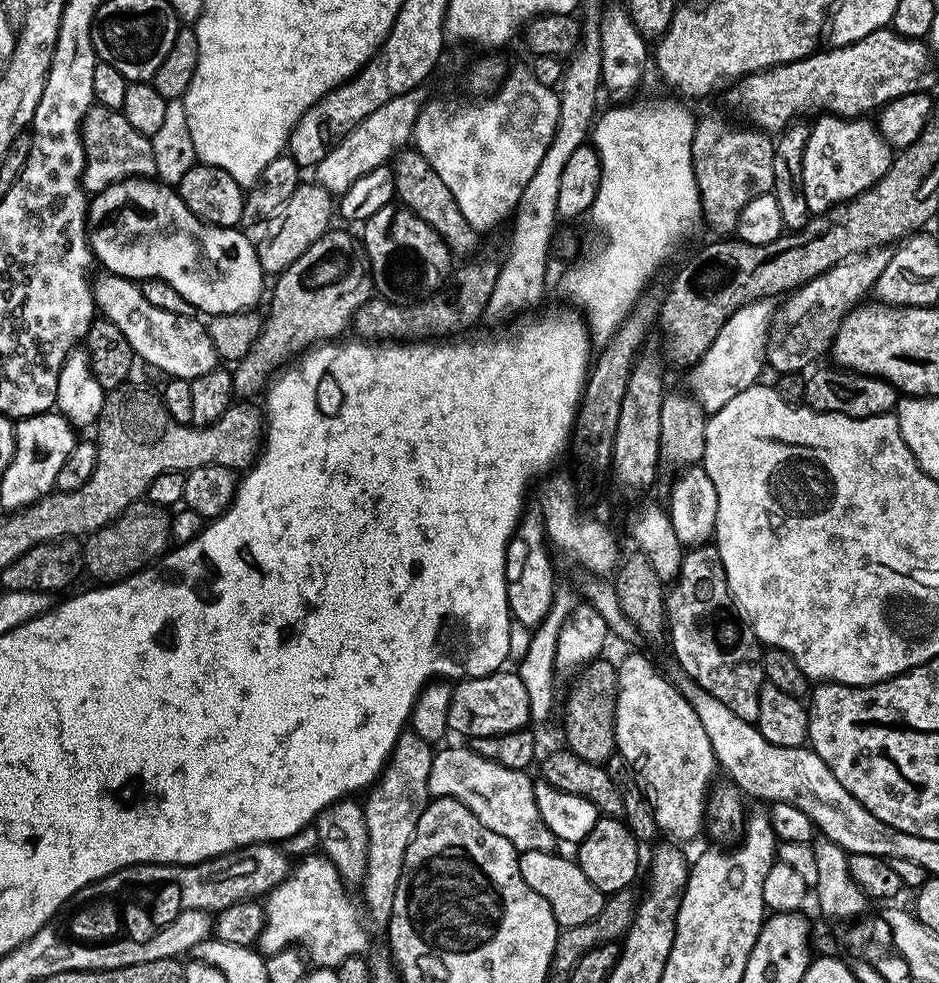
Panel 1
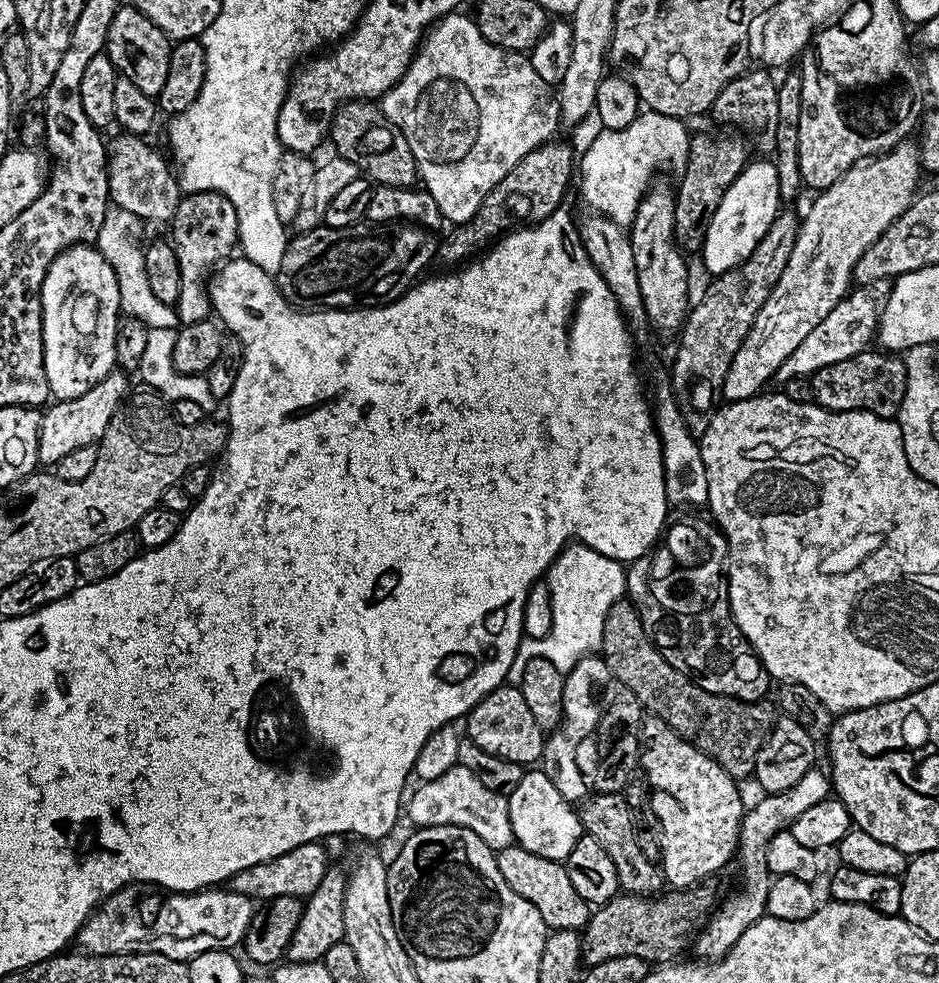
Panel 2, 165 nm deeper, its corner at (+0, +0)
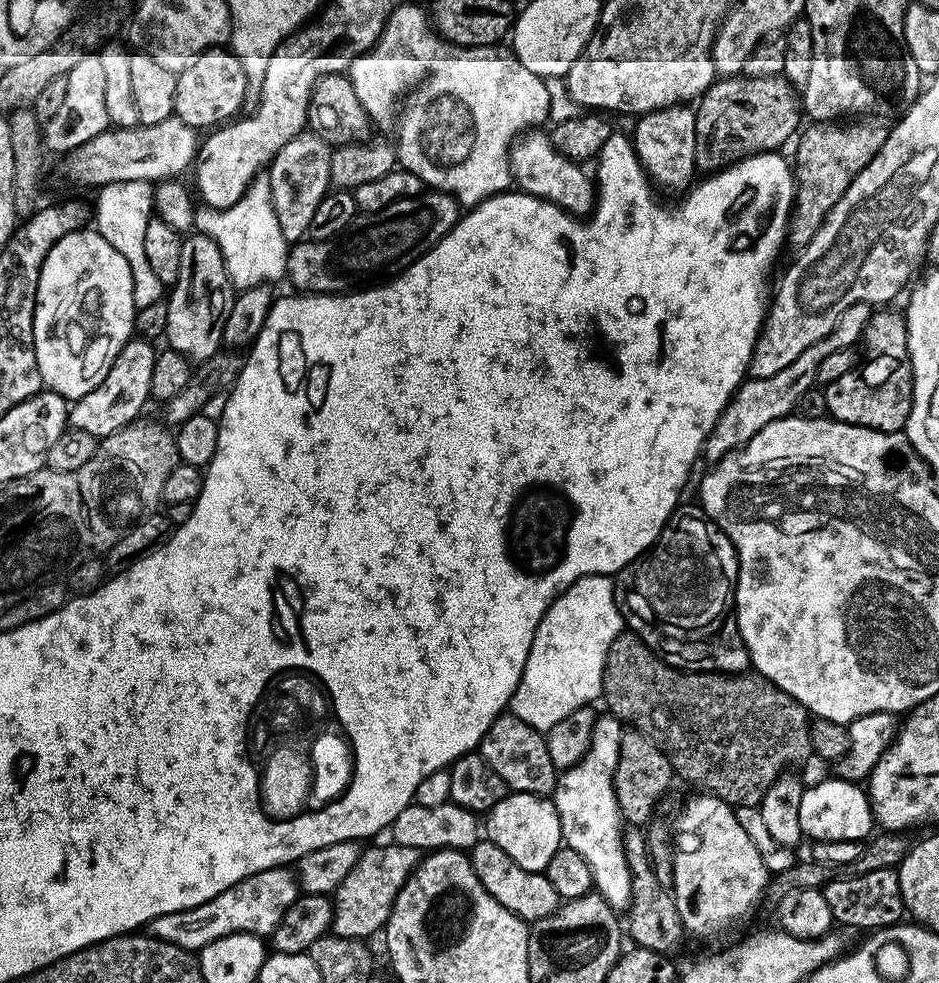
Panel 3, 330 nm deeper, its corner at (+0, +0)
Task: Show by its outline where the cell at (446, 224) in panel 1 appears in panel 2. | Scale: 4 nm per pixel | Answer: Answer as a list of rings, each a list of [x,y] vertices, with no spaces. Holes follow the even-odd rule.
[[[350,100],[347,104],[340,105],[332,115],[330,144],[331,140],[333,146],[336,147],[334,149],[335,155],[354,162],[356,169],[371,180],[373,185],[385,184],[395,188],[411,188],[417,183],[418,173],[414,162],[414,154],[410,154],[410,142],[406,142],[406,138],[401,132],[385,120],[384,111],[380,108],[379,103],[371,100]]]

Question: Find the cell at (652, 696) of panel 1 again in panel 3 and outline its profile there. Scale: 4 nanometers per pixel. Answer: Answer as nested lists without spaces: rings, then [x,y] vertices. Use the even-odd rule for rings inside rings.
[[[696,794],[692,801],[680,812],[680,833],[674,836],[674,878],[670,889],[678,906],[680,920],[684,923],[685,933],[716,932],[727,926],[731,920],[744,916],[756,904],[756,899],[765,895],[770,884],[770,873],[762,862],[750,834],[742,830],[738,822],[736,808],[720,797],[711,794]]]

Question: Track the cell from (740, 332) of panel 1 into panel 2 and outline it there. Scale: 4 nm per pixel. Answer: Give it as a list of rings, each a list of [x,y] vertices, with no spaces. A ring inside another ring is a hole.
[[[911,143],[899,144],[887,154],[857,164],[837,184],[831,184],[817,195],[820,197],[813,202],[808,217],[803,217],[796,245],[790,254],[790,262],[786,262],[786,270],[782,270],[778,286],[774,286],[770,298],[766,298],[766,306],[762,306],[738,354],[734,354],[734,362],[726,374],[722,389],[725,401],[745,400],[757,395],[763,389],[760,387],[768,379],[771,381],[775,377],[782,362],[786,362],[786,358],[790,358],[790,354],[794,354],[794,350],[802,346],[802,338],[806,338],[806,334],[810,334],[810,330],[814,330],[814,326],[818,326],[818,322],[822,322],[822,318],[826,318],[826,314],[830,314],[830,310],[834,310],[834,306],[838,306],[838,302],[848,295],[854,284],[858,258],[862,258],[864,251],[874,246],[874,242],[878,242],[878,238],[899,219],[918,195],[916,183],[922,177],[922,165],[917,155],[917,145]]]

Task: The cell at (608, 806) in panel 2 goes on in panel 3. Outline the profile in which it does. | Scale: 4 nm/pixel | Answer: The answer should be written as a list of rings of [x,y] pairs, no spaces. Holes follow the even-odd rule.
[[[628,826],[623,829],[626,866],[630,870],[630,902],[626,909],[626,932],[632,935],[632,944],[655,952],[671,953],[671,948],[686,936],[684,923],[680,920],[676,900],[671,891],[658,882],[648,857],[648,841],[645,829]]]

